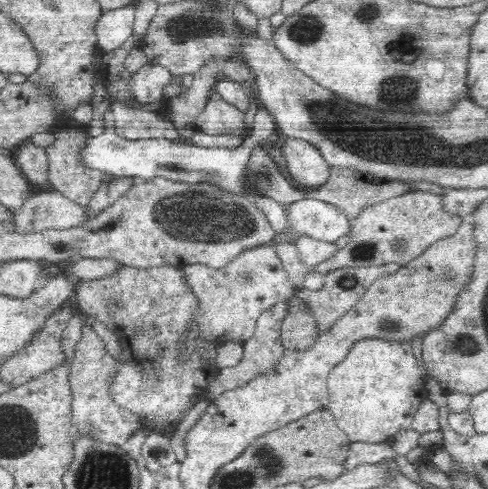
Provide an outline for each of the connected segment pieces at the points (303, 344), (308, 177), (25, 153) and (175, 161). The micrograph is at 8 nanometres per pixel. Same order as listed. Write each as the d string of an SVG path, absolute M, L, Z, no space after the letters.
M295 287L288 306L289 314L280 326L280 340L282 346L287 349L308 348L320 332L316 319L310 315L310 310L306 310L297 298L300 288Z
M284 138L281 150L292 182L300 189L316 190L329 180L329 164L320 151L300 138Z
M27 141L17 147L12 157L26 180L37 184L42 190L54 189L49 182L49 162L45 147Z
M259 106L256 112L250 136L235 148L204 147L193 145L191 142L181 143L164 138L126 140L117 135L114 126L114 113L110 109L104 113L103 123L104 132L96 138L90 136L86 148L82 148L82 154L80 154L84 165L88 165L89 168L116 177L139 177L146 181L160 177L160 179L190 184L208 183L226 192L247 198L266 215L271 227L277 233L291 234L289 222L286 218L286 206L266 196L252 195L248 191L249 186L245 184L246 166L250 162L254 148L278 130L276 120L263 107Z

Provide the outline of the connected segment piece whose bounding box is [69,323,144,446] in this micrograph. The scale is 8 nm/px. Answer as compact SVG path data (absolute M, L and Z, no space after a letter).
M89 323L84 325L81 339L75 346L69 374L75 431L83 436L89 434L98 442L121 446L132 436L132 432L141 429L144 423L136 413L120 407L110 397L110 386L116 372L118 372L118 361L104 349L102 339L96 335L91 325Z

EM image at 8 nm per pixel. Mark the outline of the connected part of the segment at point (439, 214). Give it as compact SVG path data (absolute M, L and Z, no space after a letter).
M414 191L366 206L356 218L350 218L350 241L324 262L312 268L318 274L328 274L338 268L370 268L388 263L403 266L420 256L429 246L452 236L466 217L452 215L442 205L442 195Z

